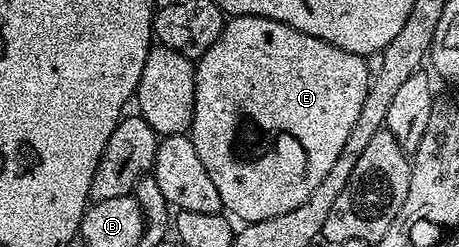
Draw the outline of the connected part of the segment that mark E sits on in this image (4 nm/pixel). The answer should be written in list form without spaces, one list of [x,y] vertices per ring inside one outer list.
[[[232,16],[227,19],[214,44],[206,48],[206,52],[195,63],[196,87],[194,88],[194,112],[192,113],[192,129],[190,137],[194,144],[194,152],[198,152],[198,160],[206,172],[210,172],[210,180],[214,180],[214,188],[218,188],[218,196],[222,200],[224,210],[229,215],[237,214],[241,223],[266,220],[270,216],[289,214],[298,204],[326,180],[330,168],[334,168],[334,160],[342,153],[342,144],[346,144],[346,136],[350,136],[350,128],[354,128],[354,120],[358,120],[358,112],[362,112],[362,100],[366,100],[366,92],[370,85],[370,70],[363,57],[354,52],[346,52],[326,40],[318,40],[306,32],[298,32],[298,28],[290,28],[278,20],[259,18],[258,16]]]

